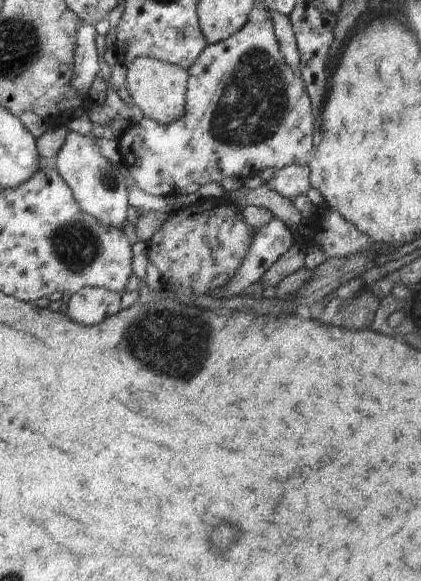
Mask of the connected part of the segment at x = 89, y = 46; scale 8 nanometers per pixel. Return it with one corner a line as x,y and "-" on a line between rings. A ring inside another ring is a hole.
89,24
80,27
76,49
76,64
72,89
81,96
87,94
95,77
99,77
99,53
97,53
97,29

